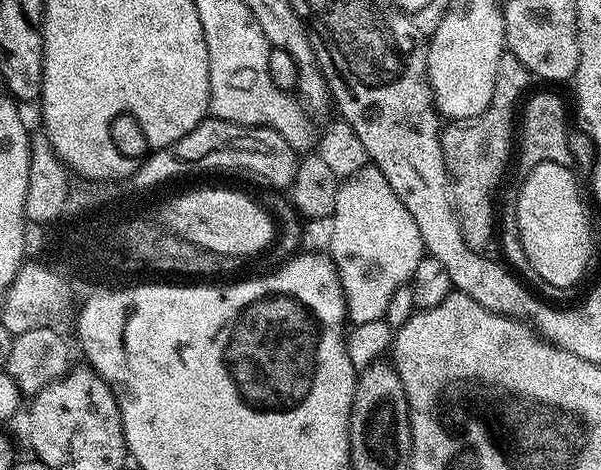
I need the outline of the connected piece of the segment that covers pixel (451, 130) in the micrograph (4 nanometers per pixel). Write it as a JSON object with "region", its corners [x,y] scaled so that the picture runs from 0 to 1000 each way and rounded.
{"region":[[[842,106],[830,123],[817,226],[810,226],[800,247],[782,255],[755,255],[742,262],[734,277],[737,345],[747,364],[754,443],[760,451],[777,523],[784,523],[784,532],[792,536],[807,536],[814,509],[819,502],[822,509],[824,502],[824,419],[835,398],[834,372],[845,349],[849,355],[850,334],[857,323],[857,232],[875,202],[874,185],[879,183],[880,170],[884,172],[884,155],[877,140],[870,140],[870,132],[857,123],[857,115]]]}

